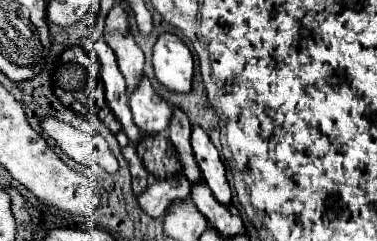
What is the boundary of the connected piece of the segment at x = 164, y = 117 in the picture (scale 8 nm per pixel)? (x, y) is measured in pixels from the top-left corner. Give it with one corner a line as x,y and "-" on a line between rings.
143,74
143,82
139,82
139,86
129,94
129,106
133,112
133,120
141,132
159,134
167,130
171,120
171,108
153,90
145,74

